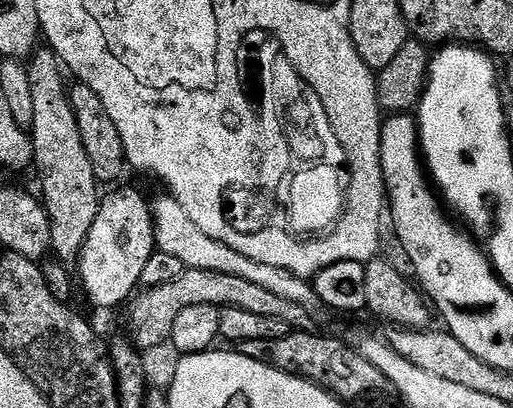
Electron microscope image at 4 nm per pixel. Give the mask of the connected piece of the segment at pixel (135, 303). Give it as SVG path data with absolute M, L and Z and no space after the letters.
M183 269L182 274L176 276L176 280L168 280L168 284L151 286L133 295L129 303L130 311L126 314L125 333L138 351L154 350L161 342L165 343L169 339L176 316L180 316L184 308L192 308L195 304L241 308L243 312L273 316L275 320L284 320L284 324L288 324L295 331L309 331L312 326L311 311L307 307L292 304L292 300L284 300L274 292L268 292L266 288L251 284L240 276L228 276L228 272Z

